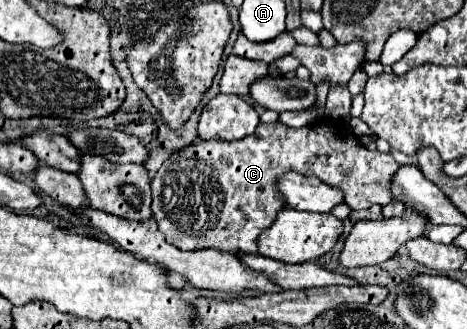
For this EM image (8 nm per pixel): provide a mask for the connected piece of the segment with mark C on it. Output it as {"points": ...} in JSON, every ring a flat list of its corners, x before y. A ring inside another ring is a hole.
{"points":[[280,121,260,123,252,135,238,143,222,143,220,139,192,143,162,163,152,179,152,213,170,243,182,251,216,249,232,255,258,255,258,235,274,223,278,211,286,207,282,195,278,195,278,175,286,171,298,171,302,175,314,175,320,181,342,189,346,205,350,209,370,209,372,205,386,205,394,201,392,181,398,171,398,163,390,153,370,151,360,139,340,121,312,123,300,129,286,127]]}

